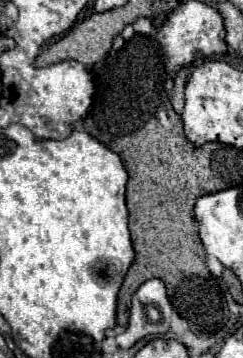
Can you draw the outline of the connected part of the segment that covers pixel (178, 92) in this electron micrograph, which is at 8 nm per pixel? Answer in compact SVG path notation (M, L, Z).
M181 70L175 78L175 86L173 86L173 96L171 96L171 104L175 108L177 114L183 112L183 106L185 106L185 84L187 84L187 70Z

